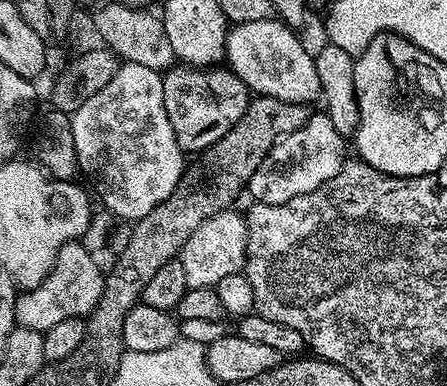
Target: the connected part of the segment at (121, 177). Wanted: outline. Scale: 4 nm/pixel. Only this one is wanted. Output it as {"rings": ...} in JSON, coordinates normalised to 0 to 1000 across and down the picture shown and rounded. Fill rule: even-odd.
{"rings":[[[277,163],[271,166],[271,174],[264,187],[255,194],[251,205],[246,205],[246,215],[237,215],[237,225],[228,225],[228,236],[219,236],[219,246],[210,246],[204,256],[192,256],[192,267],[183,267],[183,277],[174,277],[174,288],[166,295],[159,295],[161,306],[161,347],[166,350],[166,370],[161,378],[166,381],[166,391],[170,394],[170,422],[181,451],[190,448],[192,456],[206,466],[204,487],[210,492],[215,487],[215,500],[224,508],[224,521],[235,544],[248,552],[253,565],[266,567],[268,562],[277,573],[286,573],[284,578],[302,578],[309,575],[322,557],[336,552],[336,547],[345,544],[345,536],[351,536],[358,526],[380,510],[383,500],[391,495],[391,490],[400,487],[407,479],[407,461],[414,456],[416,443],[412,443],[412,415],[416,415],[416,399],[412,389],[398,381],[398,360],[389,360],[389,329],[380,329],[380,298],[371,298],[371,256],[362,256],[362,215],[367,212],[367,202],[360,189],[353,184],[336,184],[336,174],[318,174],[311,163]]]}

